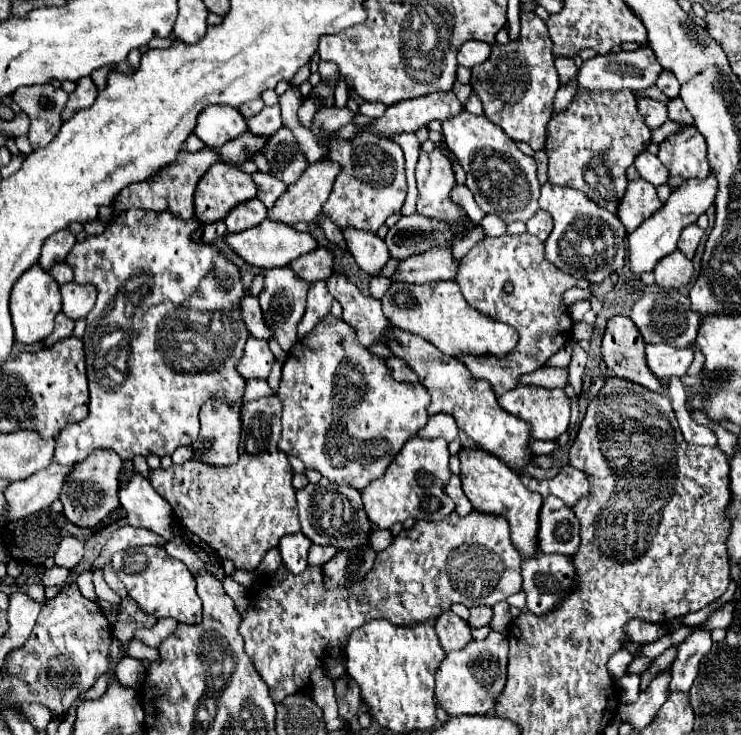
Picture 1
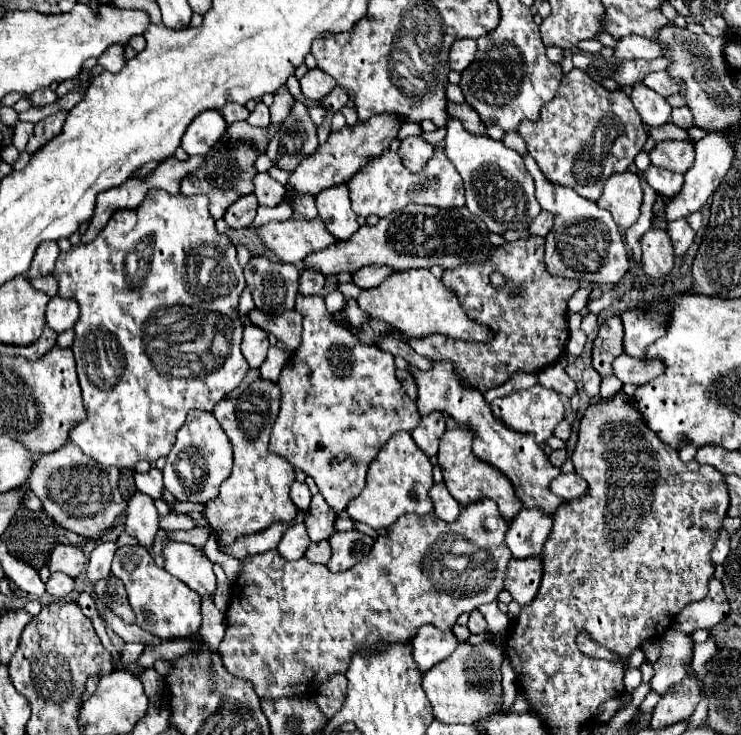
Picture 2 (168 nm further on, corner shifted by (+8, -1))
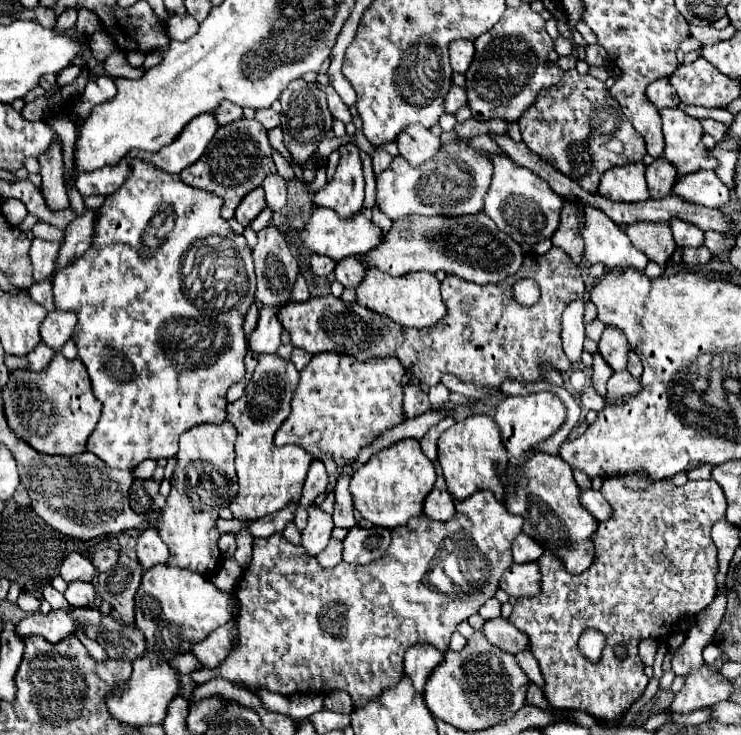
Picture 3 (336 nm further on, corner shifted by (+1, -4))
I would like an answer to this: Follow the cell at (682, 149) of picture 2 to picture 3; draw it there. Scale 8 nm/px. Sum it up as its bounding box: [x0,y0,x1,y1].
[646,160,678,200]

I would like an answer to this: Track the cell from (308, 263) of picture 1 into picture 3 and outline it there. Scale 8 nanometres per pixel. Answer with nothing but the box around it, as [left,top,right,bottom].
[360,212,522,284]

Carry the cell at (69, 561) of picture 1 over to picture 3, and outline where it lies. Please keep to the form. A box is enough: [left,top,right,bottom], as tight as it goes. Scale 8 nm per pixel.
[60,552,94,582]

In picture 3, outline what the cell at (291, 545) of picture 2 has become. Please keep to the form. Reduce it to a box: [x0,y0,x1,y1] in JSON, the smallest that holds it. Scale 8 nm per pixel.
[302,506,334,556]

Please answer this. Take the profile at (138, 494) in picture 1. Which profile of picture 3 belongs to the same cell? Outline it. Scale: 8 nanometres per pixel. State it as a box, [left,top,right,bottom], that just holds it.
[136,528,168,568]

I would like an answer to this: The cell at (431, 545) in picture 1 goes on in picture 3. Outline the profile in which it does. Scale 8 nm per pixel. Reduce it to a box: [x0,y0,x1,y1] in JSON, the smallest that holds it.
[212,492,522,708]

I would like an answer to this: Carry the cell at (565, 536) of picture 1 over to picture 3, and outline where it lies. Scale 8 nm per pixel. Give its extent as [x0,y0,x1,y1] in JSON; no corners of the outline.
[512,534,544,564]

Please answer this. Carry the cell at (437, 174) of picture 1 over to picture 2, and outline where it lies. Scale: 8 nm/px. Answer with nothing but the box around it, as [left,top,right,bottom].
[397,135,435,173]

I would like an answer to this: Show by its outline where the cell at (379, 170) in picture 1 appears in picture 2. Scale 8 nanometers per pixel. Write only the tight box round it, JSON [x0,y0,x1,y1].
[347,147,465,217]

